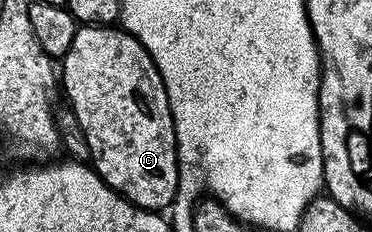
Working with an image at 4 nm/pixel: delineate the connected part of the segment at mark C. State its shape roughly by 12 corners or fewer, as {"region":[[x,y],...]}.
{"region":[[122,28],[61,59],[95,172],[166,210],[179,190],[167,88]]}

